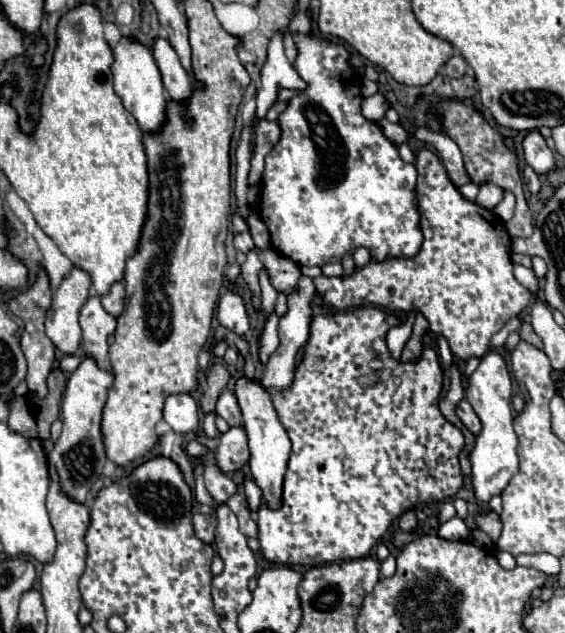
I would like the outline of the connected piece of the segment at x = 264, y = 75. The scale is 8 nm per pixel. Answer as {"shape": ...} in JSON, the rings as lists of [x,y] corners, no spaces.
{"shape":[[[275,32],[269,42],[269,54],[261,68],[261,90],[257,92],[257,118],[263,120],[267,110],[277,102],[281,88],[304,90],[305,82],[299,78],[295,68],[283,50],[283,32]]]}

